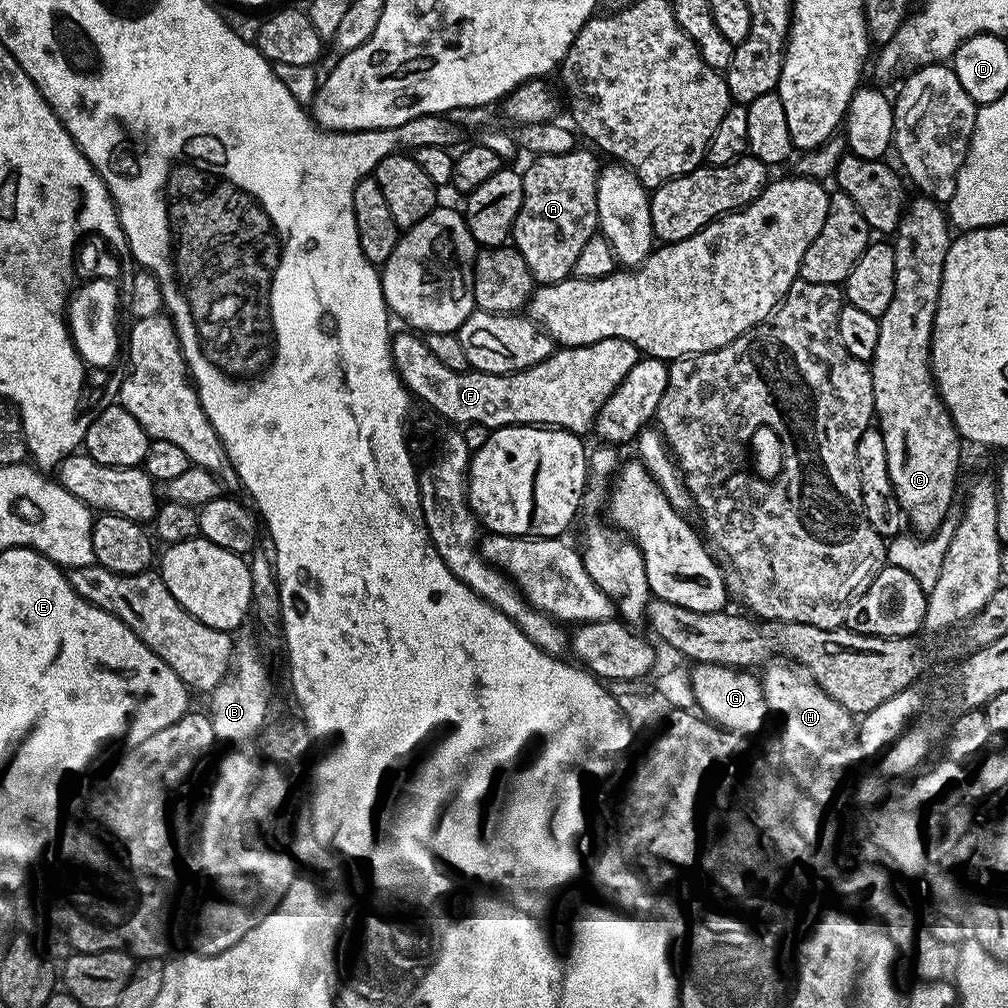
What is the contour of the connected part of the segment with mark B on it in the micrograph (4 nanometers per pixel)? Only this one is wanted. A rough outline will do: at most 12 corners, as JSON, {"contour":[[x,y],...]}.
{"contour":[[241,631],[206,712],[236,746],[265,727],[268,664]]}

